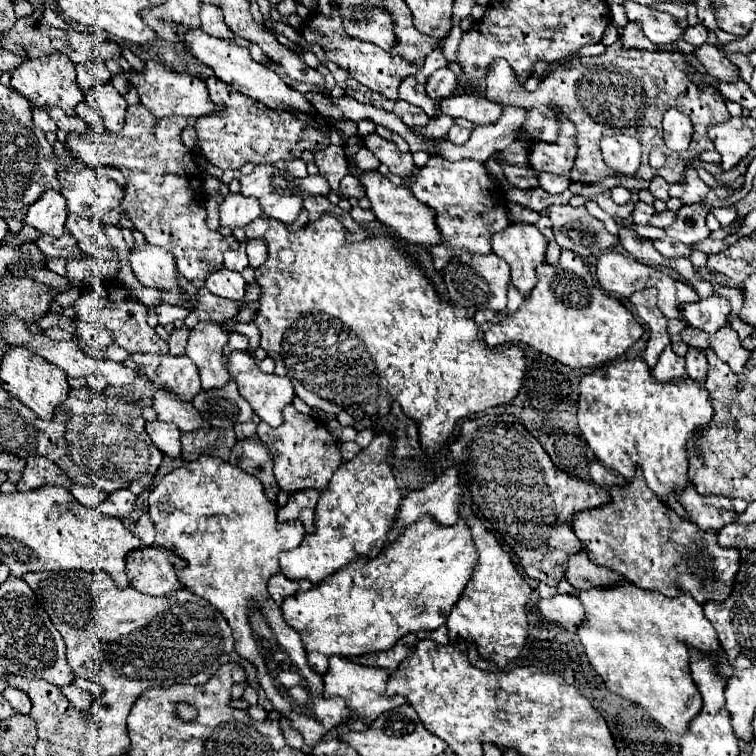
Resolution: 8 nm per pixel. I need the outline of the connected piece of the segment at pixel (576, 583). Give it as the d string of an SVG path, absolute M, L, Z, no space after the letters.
M579 550L577 554L567 558L567 562L565 562L565 576L563 578L575 590L591 588L591 586L611 586L611 584L617 584L617 582L625 580L623 576L617 576L613 570L593 564L585 550Z

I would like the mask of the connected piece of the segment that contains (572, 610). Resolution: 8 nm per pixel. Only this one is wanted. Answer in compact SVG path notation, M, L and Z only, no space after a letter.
M555 594L551 598L541 598L537 608L549 622L555 622L571 632L575 632L577 624L585 616L581 602L573 594Z

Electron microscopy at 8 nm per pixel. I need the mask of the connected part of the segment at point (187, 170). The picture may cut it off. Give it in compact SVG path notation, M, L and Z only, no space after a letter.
M143 104L127 106L127 118L125 126L121 132L103 132L103 134L93 134L85 132L83 136L77 136L75 132L67 134L67 146L73 150L73 154L87 162L89 166L113 166L119 168L127 180L127 190L121 202L123 212L131 218L137 230L145 234L145 240L153 246L161 246L169 250L175 256L177 270L195 286L203 286L205 276L209 272L223 268L221 256L225 250L235 250L239 248L239 242L235 238L225 238L219 232L213 232L205 224L205 208L201 206L203 194L201 194L201 168L195 164L193 154L181 144L181 130L187 126L183 116L169 116L169 118L155 118L149 116L149 110Z

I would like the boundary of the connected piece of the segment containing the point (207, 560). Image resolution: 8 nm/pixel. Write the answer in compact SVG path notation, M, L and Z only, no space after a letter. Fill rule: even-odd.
M199 456L197 460L191 460L185 466L175 468L173 472L165 474L163 480L149 492L149 516L155 524L155 544L173 550L175 554L183 556L183 560L187 560L187 566L177 574L179 582L195 596L213 604L225 616L237 640L237 652L257 666L259 684L263 686L267 698L275 704L275 710L293 722L293 728L297 728L303 734L307 746L315 746L325 736L325 732L349 720L349 708L337 696L323 698L321 676L309 668L299 632L283 620L281 608L273 602L273 598L267 592L267 580L279 572L279 554L297 548L305 536L305 528L301 522L279 524L277 512L279 504L267 498L263 484L255 476L215 456ZM251 606L263 608L261 612L271 628L271 638L259 638L253 632L249 624ZM285 672L295 672L295 676L301 682L297 686L287 686L285 682L281 682Z

